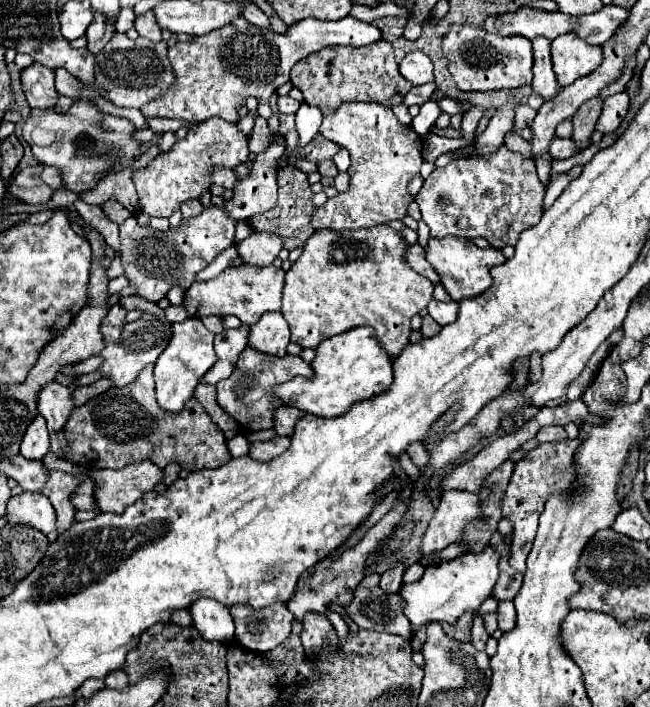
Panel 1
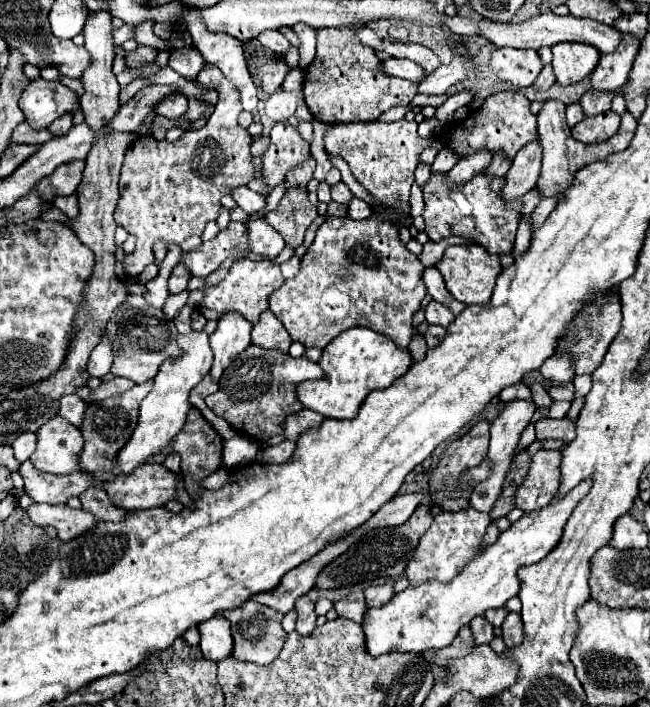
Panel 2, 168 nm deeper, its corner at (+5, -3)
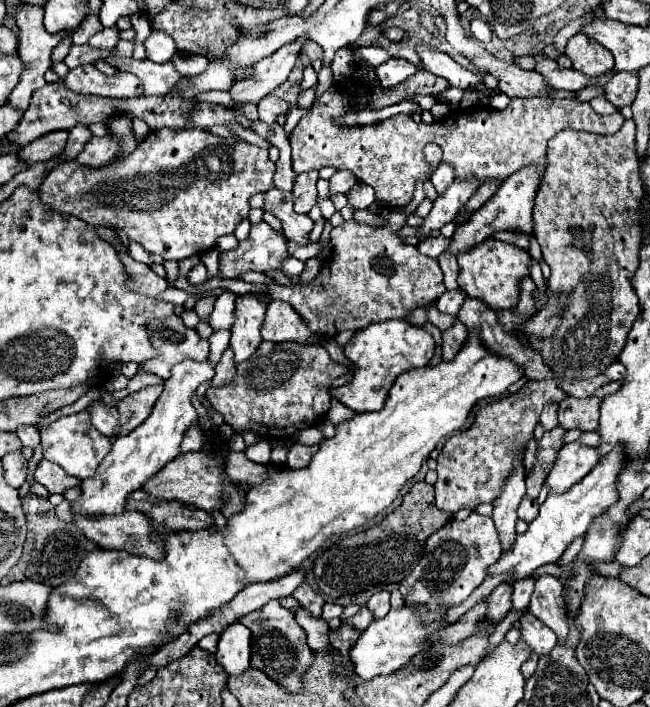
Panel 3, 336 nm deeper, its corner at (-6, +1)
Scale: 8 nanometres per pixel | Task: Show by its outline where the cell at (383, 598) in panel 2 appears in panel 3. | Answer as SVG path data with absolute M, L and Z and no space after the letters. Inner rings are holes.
M381 590L381 592L373 594L373 596L369 598L367 606L369 606L369 610L373 610L373 616L375 616L375 618L387 616L387 612L389 612L389 592L387 592L387 590Z

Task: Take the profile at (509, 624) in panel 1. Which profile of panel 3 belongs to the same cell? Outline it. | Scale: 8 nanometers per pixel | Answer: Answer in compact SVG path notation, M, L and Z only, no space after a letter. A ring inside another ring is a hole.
M525 612L521 616L521 638L541 656L547 654L555 644L557 644L557 636L555 632L545 626L539 618L535 618L531 612Z

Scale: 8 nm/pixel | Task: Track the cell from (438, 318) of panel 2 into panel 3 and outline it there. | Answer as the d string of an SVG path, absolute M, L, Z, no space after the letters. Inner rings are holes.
M457 288L457 290L447 290L447 292L435 302L435 306L437 306L437 310L443 312L443 314L457 316L463 300L465 300L465 292L463 292L463 290L459 290L459 288Z

